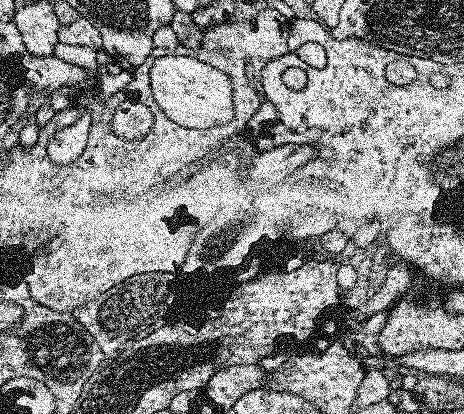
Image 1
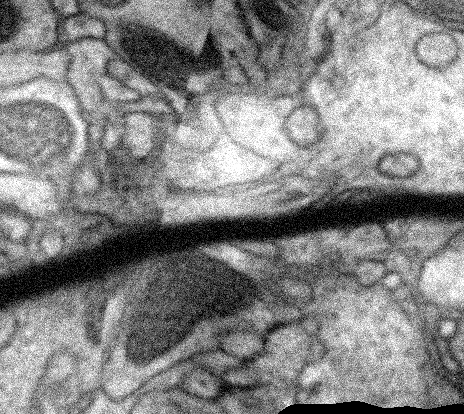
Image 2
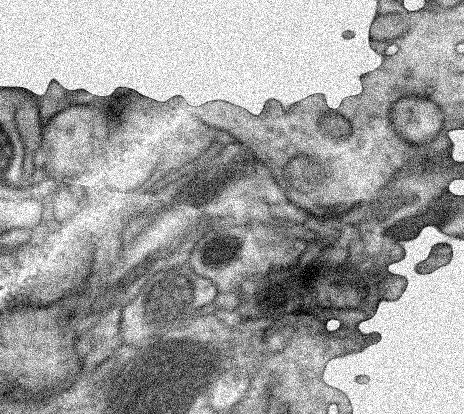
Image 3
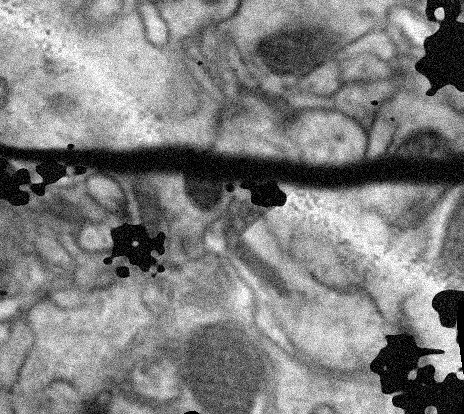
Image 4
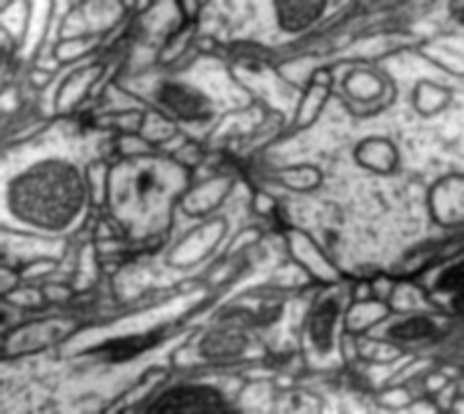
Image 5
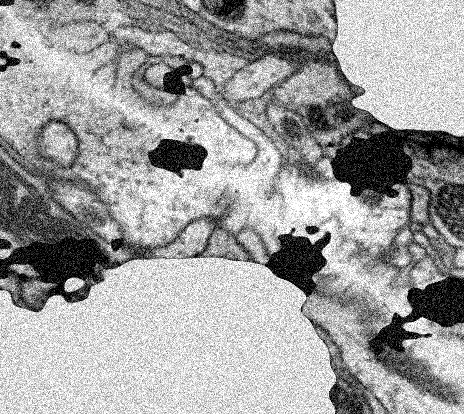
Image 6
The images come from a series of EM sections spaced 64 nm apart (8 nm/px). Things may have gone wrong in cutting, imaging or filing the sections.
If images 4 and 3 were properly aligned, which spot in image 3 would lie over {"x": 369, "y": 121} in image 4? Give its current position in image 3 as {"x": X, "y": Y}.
{"x": 42, "y": 113}

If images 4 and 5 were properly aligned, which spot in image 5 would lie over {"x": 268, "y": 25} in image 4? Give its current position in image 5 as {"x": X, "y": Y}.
{"x": 201, "y": 79}

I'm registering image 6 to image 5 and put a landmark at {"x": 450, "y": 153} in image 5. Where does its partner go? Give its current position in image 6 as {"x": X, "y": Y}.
{"x": 64, "y": 100}

